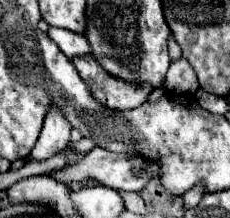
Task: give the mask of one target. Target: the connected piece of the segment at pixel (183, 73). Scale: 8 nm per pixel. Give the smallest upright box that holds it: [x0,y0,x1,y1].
[165,59,199,95]

